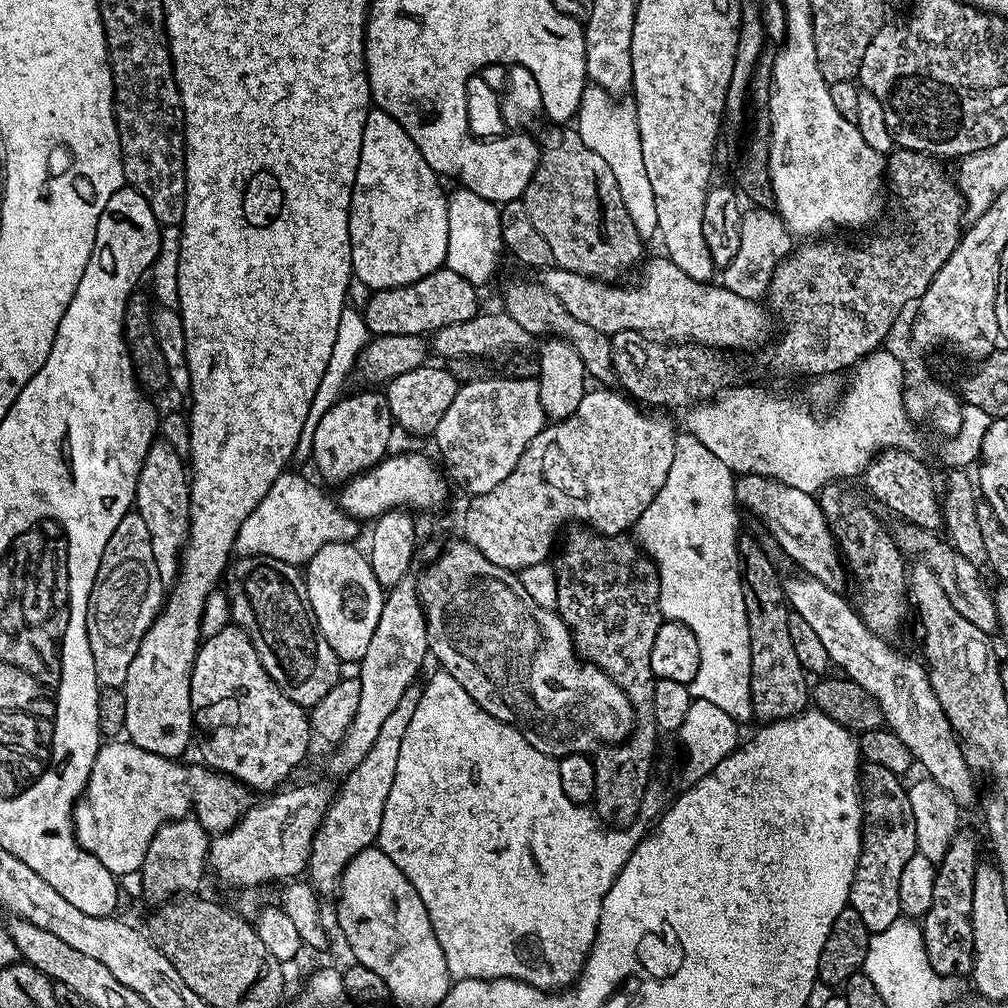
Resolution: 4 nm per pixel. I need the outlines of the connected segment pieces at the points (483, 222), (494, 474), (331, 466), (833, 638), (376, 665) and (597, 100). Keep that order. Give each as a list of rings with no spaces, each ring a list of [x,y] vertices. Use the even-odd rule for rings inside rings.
[[[467,190],[451,193],[448,205],[448,249],[445,265],[462,274],[466,282],[483,286],[496,272],[504,252],[500,229],[500,208],[495,203]]]
[[[499,379],[461,384],[454,402],[450,402],[450,410],[442,414],[442,422],[438,422],[434,433],[436,448],[444,459],[443,471],[455,487],[457,484],[465,488],[469,497],[494,490],[518,466],[518,458],[522,458],[526,446],[546,427],[538,380]]]
[[[372,391],[376,392],[356,392],[337,400],[330,410],[326,410],[322,422],[318,422],[318,430],[314,432],[311,463],[316,464],[317,470],[326,479],[333,480],[336,486],[367,472],[389,455],[388,443],[394,433],[394,421],[388,397],[383,391]]]
[[[795,575],[784,580],[784,596],[788,599],[789,609],[802,614],[802,619],[817,632],[832,664],[840,667],[839,671],[845,677],[862,686],[870,697],[877,700],[888,731],[903,742],[913,761],[928,771],[925,772],[927,779],[942,786],[957,805],[970,803],[976,796],[976,784],[972,781],[974,772],[932,689],[925,665],[919,659],[911,660],[895,652],[883,637],[875,636],[864,624],[859,611],[849,601],[848,605],[841,593],[830,590],[830,586],[818,582],[813,576]]]
[[[405,578],[398,586],[387,589],[374,638],[370,638],[366,654],[358,661],[358,714],[354,714],[354,722],[350,722],[343,740],[333,751],[337,752],[328,760],[328,768],[337,778],[347,776],[350,770],[354,770],[354,766],[358,766],[358,762],[362,762],[362,758],[366,758],[382,722],[386,722],[386,717],[394,710],[394,706],[398,706],[409,686],[417,683],[416,675],[424,659],[427,661],[429,656],[424,607],[420,604],[417,585]]]
[[[595,86],[585,87],[580,99],[580,109],[574,117],[574,127],[580,133],[582,142],[594,150],[594,154],[604,159],[606,166],[614,170],[614,178],[618,182],[618,190],[622,194],[622,202],[626,202],[626,210],[642,238],[657,235],[658,214],[654,212],[654,194],[650,190],[650,178],[646,178],[646,170],[642,166],[642,146],[638,134],[638,122],[635,111],[628,108],[619,99],[609,96],[606,90]]]

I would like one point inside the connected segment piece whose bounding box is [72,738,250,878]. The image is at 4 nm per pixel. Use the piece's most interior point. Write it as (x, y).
(131, 793)

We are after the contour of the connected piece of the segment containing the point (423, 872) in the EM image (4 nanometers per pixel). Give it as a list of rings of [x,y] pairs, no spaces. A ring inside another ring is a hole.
[[[436,670],[424,688],[422,698],[418,702],[418,710],[414,710],[414,718],[410,718],[410,727],[402,738],[402,750],[398,753],[398,767],[394,773],[394,783],[390,785],[390,794],[386,797],[386,810],[382,810],[382,830],[378,837],[378,847],[406,874],[406,878],[418,890],[418,898],[426,906],[430,914],[430,922],[442,950],[446,954],[446,966],[452,978],[534,978],[540,986],[547,985],[563,990],[569,987],[570,980],[584,969],[587,958],[598,930],[598,918],[602,914],[602,902],[614,882],[614,878],[626,866],[630,854],[640,845],[646,835],[643,823],[637,822],[627,826],[608,826],[596,815],[591,807],[570,802],[562,790],[562,782],[558,779],[558,766],[553,757],[542,754],[542,750],[534,750],[530,742],[517,728],[504,724],[498,718],[486,714],[474,698],[468,697],[466,690],[454,682],[449,672]]]

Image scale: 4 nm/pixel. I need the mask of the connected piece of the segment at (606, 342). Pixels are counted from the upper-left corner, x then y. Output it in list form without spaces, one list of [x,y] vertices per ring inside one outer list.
[[[524,280],[510,281],[504,288],[502,308],[533,338],[556,337],[569,343],[581,356],[587,375],[593,381],[613,379],[611,335],[594,330],[594,326],[586,326],[586,322],[574,318],[574,314],[570,314],[570,310],[566,310],[566,306],[562,306],[562,302],[558,302],[558,298],[554,298],[554,294],[542,282],[527,284]]]

